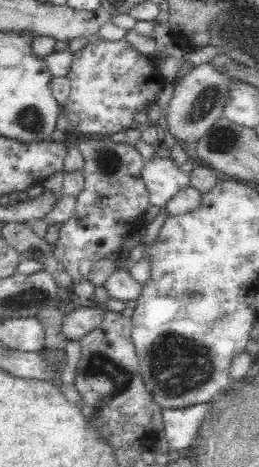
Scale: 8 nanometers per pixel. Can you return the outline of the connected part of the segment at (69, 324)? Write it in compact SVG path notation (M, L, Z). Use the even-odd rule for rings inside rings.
M93 304L68 311L64 315L61 326L62 334L69 341L79 341L83 336L101 325L105 312L106 309L103 306Z

